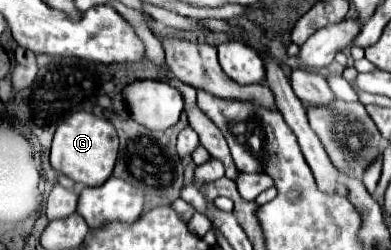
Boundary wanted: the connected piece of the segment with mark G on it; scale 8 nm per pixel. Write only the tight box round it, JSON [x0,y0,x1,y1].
[50,111,118,187]

